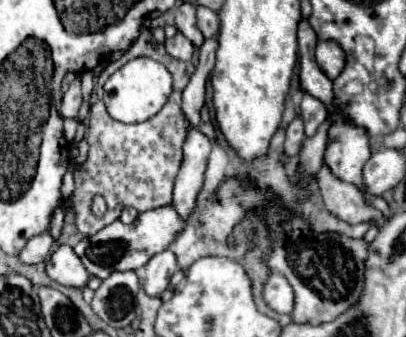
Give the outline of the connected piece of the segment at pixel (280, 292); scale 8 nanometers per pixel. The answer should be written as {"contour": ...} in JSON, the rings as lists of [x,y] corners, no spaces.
{"contour":[[[274,272],[266,286],[264,286],[264,300],[268,306],[280,314],[292,314],[294,310],[294,290],[290,284],[286,284],[286,278],[278,272]]]}

